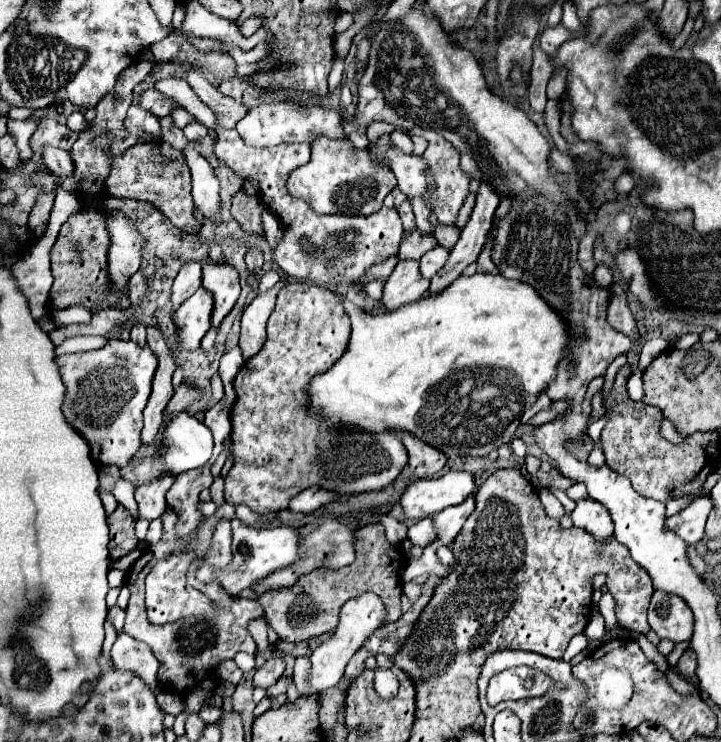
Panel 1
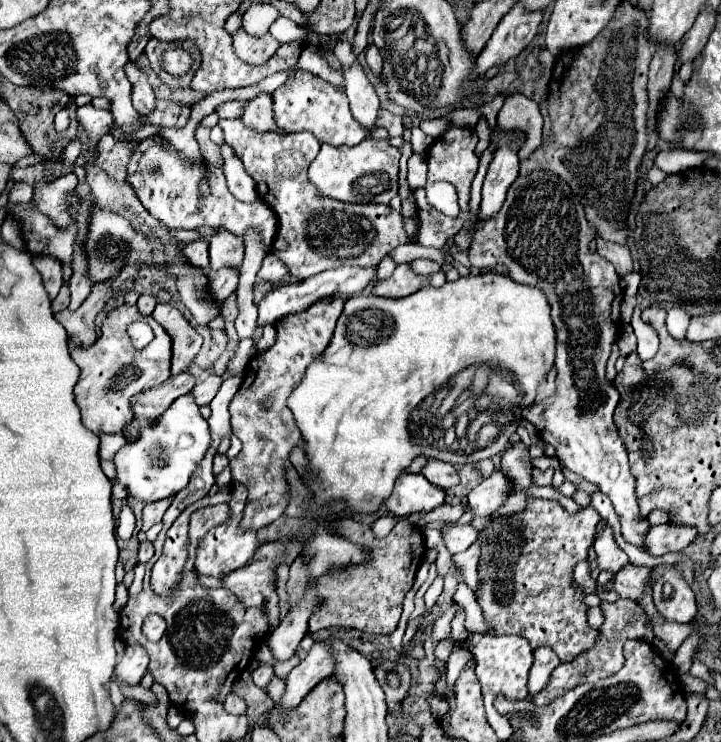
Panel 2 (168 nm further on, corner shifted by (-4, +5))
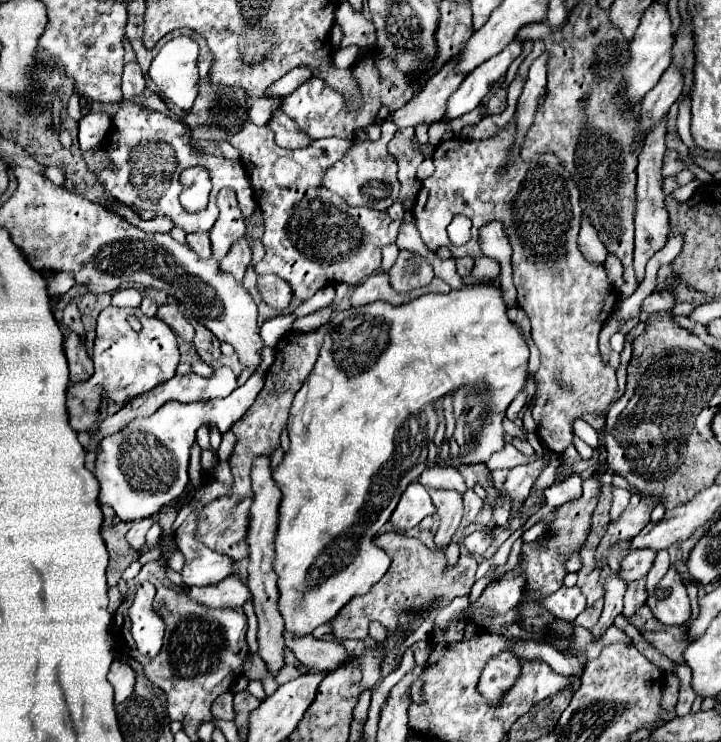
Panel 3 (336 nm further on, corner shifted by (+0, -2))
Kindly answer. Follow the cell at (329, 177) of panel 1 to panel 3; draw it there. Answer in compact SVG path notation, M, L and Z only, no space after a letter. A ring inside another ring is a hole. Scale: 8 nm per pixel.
M384 121L378 141L354 143L352 149L334 167L330 167L326 171L326 175L324 175L326 189L330 189L332 193L338 193L348 205L386 211L398 199L398 191L400 191L400 181L396 177L398 167L396 167L394 157L386 149L388 141L394 137L396 131L398 131L398 127L392 121Z

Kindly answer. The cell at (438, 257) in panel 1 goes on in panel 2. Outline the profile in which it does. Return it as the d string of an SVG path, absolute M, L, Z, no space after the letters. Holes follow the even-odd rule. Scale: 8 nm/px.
M414 260L414 262L410 262L410 266L414 268L414 272L424 274L424 276L428 276L428 274L434 274L434 272L442 270L442 268L440 268L436 262L432 262L432 260Z

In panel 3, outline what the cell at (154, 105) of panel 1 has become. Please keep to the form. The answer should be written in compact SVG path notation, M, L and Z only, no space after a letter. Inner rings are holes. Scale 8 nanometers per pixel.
M266 95L266 97L260 97L260 99L256 99L254 101L254 105L252 105L252 109L250 109L250 119L252 119L252 123L256 123L256 125L268 125L270 123L270 115L280 107L280 103L282 103L282 97L270 97L270 95Z

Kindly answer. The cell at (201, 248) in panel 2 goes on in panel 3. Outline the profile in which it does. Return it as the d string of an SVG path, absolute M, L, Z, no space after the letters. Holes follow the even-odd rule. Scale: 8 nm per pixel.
M190 233L186 235L186 243L198 253L198 257L210 257L210 237L208 233Z

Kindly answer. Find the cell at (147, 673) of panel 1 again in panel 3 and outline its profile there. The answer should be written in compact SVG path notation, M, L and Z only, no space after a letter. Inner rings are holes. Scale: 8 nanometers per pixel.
M120 661L112 663L110 673L108 673L108 681L114 687L114 703L116 705L132 695L134 679L136 679L136 675L134 675L134 669L130 665L120 663Z

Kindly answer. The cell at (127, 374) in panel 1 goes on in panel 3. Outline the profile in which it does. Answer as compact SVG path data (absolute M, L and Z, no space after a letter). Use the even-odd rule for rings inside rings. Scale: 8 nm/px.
M110 305L98 317L92 359L94 359L92 377L84 385L74 385L74 389L68 391L66 405L70 415L70 427L74 431L90 431L98 425L100 421L98 409L100 409L102 395L116 403L124 403L172 379L180 363L180 351L178 351L174 331L164 321L156 317L146 317L138 307L122 309ZM130 315L136 315L142 321L140 333L132 331L132 327L128 325Z

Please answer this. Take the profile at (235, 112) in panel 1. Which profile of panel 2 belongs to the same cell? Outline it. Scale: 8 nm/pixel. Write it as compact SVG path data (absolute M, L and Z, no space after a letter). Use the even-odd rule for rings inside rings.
M258 94L256 98L248 100L240 120L244 126L256 132L274 130L274 114L270 114L270 94Z

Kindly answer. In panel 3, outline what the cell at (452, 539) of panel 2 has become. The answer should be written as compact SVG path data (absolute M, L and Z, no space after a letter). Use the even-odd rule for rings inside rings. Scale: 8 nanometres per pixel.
M474 531L472 535L466 537L464 547L472 555L484 555L484 551L492 545L492 541L494 541L494 533L492 531Z

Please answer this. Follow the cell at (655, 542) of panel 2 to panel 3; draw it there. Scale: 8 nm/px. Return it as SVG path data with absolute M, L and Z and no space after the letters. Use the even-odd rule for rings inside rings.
M640 549L640 551L630 551L622 561L620 561L620 571L618 575L630 583L636 579L646 577L646 573L650 571L650 565L654 563L654 551L652 549Z

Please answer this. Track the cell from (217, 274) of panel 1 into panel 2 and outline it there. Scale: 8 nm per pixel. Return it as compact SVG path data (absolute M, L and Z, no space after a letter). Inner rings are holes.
M218 230L210 238L210 268L234 268L238 270L242 266L244 258L244 242L242 238L234 238L226 230Z

